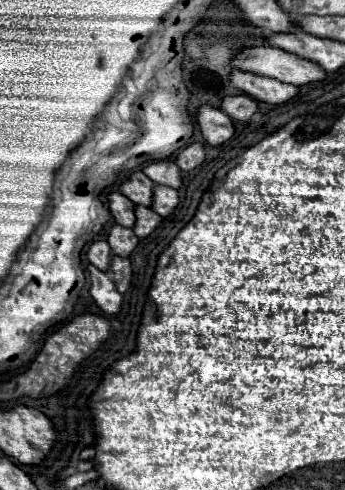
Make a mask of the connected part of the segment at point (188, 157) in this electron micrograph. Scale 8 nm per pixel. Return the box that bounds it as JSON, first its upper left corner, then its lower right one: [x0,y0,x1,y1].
[176,144,204,172]

